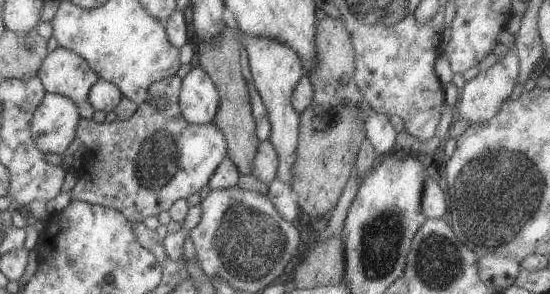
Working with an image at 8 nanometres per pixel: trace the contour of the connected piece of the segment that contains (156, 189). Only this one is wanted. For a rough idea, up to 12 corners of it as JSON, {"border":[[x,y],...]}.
{"border":[[183,79],[128,120],[82,119],[71,198],[134,223],[208,186],[227,136],[188,123]]}

